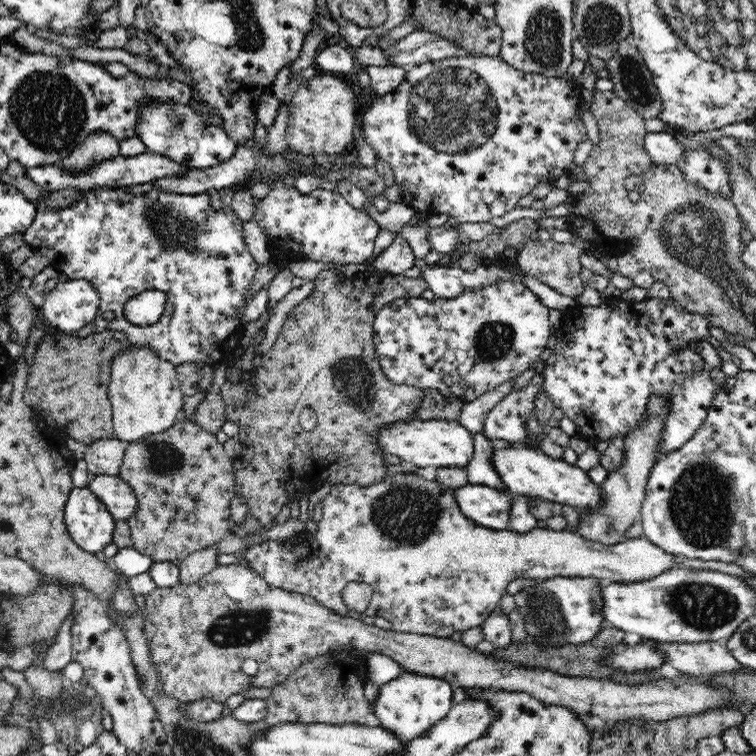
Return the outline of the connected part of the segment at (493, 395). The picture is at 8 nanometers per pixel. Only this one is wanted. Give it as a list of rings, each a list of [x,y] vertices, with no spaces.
[[[513,379],[500,384],[494,390],[475,398],[472,402],[464,403],[457,422],[460,423],[474,438],[483,430],[484,422],[488,413],[496,406],[502,398],[513,391]]]

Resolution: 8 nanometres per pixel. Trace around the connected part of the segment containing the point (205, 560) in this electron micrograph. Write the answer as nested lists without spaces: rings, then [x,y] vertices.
[[[215,546],[196,550],[180,562],[180,583],[199,582],[206,574],[218,567],[217,558],[220,553]]]

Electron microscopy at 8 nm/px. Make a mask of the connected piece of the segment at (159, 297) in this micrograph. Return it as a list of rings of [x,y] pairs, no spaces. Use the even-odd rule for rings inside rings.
[[[150,289],[132,297],[126,304],[127,321],[136,326],[150,326],[161,322],[166,315],[167,294],[161,290]]]

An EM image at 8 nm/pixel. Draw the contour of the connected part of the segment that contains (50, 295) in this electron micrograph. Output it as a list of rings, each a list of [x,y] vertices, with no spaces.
[[[67,279],[45,293],[42,311],[52,330],[71,333],[93,322],[100,303],[90,281]]]

